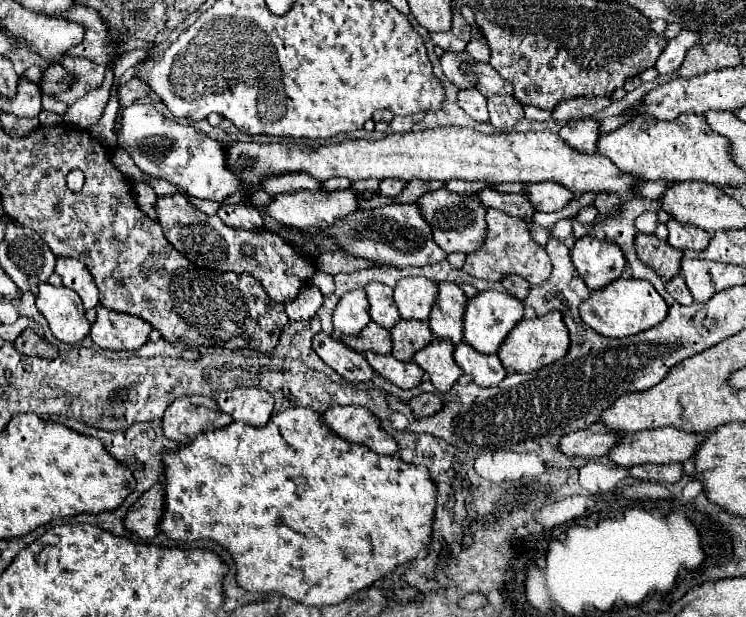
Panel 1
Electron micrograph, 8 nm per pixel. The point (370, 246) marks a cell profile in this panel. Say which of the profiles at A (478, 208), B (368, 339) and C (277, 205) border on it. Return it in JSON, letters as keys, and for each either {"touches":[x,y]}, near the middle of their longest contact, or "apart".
{"A":{"touches":[431,229]},"B":"apart","C":{"touches":[340,220]}}

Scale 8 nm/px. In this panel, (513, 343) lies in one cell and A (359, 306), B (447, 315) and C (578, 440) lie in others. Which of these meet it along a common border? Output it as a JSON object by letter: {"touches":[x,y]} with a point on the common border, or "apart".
{"A":"apart","B":"apart","C":"apart"}

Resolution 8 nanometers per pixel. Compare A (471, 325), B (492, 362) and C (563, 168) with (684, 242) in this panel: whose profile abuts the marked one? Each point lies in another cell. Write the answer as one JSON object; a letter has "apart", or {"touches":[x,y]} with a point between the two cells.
{"A":"apart","B":"apart","C":"apart"}

